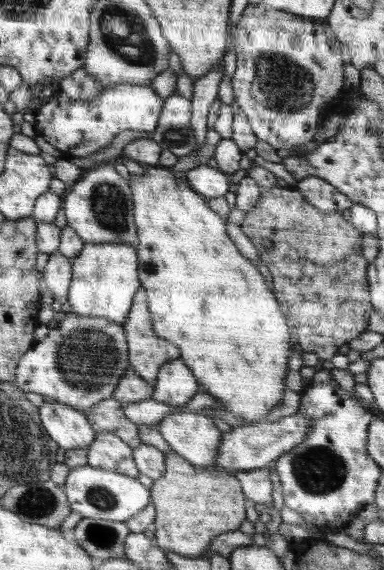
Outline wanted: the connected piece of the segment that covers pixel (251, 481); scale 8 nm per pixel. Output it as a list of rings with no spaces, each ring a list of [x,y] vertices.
[[[269,466],[247,471],[238,471],[234,475],[243,481],[243,493],[248,500],[255,503],[264,503],[274,514],[274,502],[272,498],[272,482],[270,482]]]

